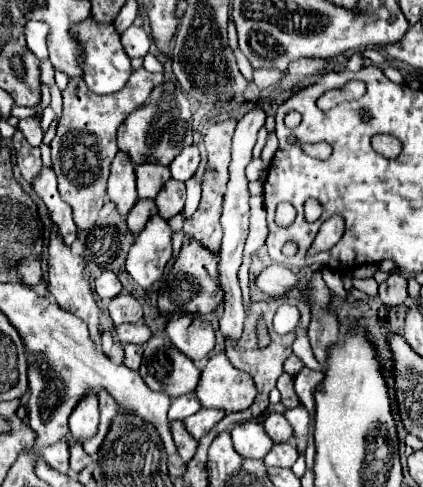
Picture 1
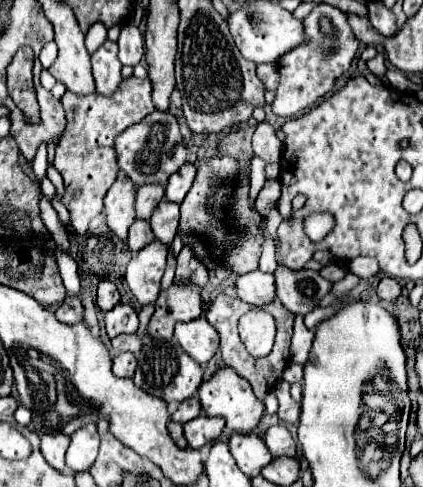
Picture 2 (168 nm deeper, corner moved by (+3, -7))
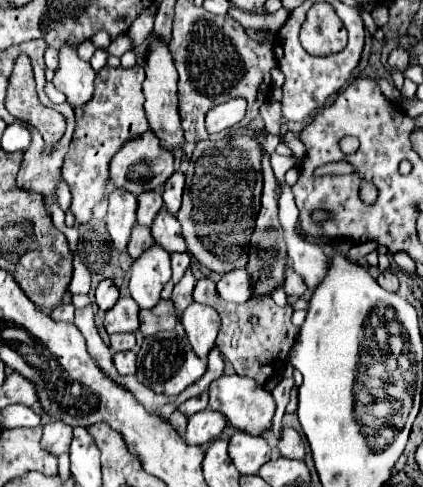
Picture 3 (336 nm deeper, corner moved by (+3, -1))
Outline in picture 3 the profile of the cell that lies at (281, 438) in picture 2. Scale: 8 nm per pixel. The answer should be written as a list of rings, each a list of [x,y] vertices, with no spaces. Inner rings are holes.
[[[283,427],[283,435],[277,443],[277,449],[283,457],[289,457],[289,459],[303,459],[305,457],[305,445],[301,441],[301,435],[291,427]]]

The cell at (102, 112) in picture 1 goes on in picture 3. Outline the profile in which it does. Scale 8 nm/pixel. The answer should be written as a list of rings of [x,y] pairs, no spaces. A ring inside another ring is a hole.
[[[105,65],[95,77],[93,101],[89,101],[89,105],[83,105],[81,109],[75,109],[77,127],[71,139],[69,153],[65,155],[63,179],[71,189],[71,213],[79,223],[87,223],[91,219],[91,209],[105,199],[105,183],[111,157],[125,145],[125,141],[137,139],[149,129],[143,111],[143,79],[145,71],[139,65],[131,69]]]

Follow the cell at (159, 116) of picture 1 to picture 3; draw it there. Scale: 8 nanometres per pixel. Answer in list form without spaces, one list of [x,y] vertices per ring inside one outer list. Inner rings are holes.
[[[147,131],[137,141],[127,141],[121,147],[121,151],[111,159],[107,183],[115,189],[141,195],[161,187],[171,177],[171,173],[173,173],[173,153],[167,149],[161,149],[161,141],[157,141],[157,137],[153,137],[153,133]]]

